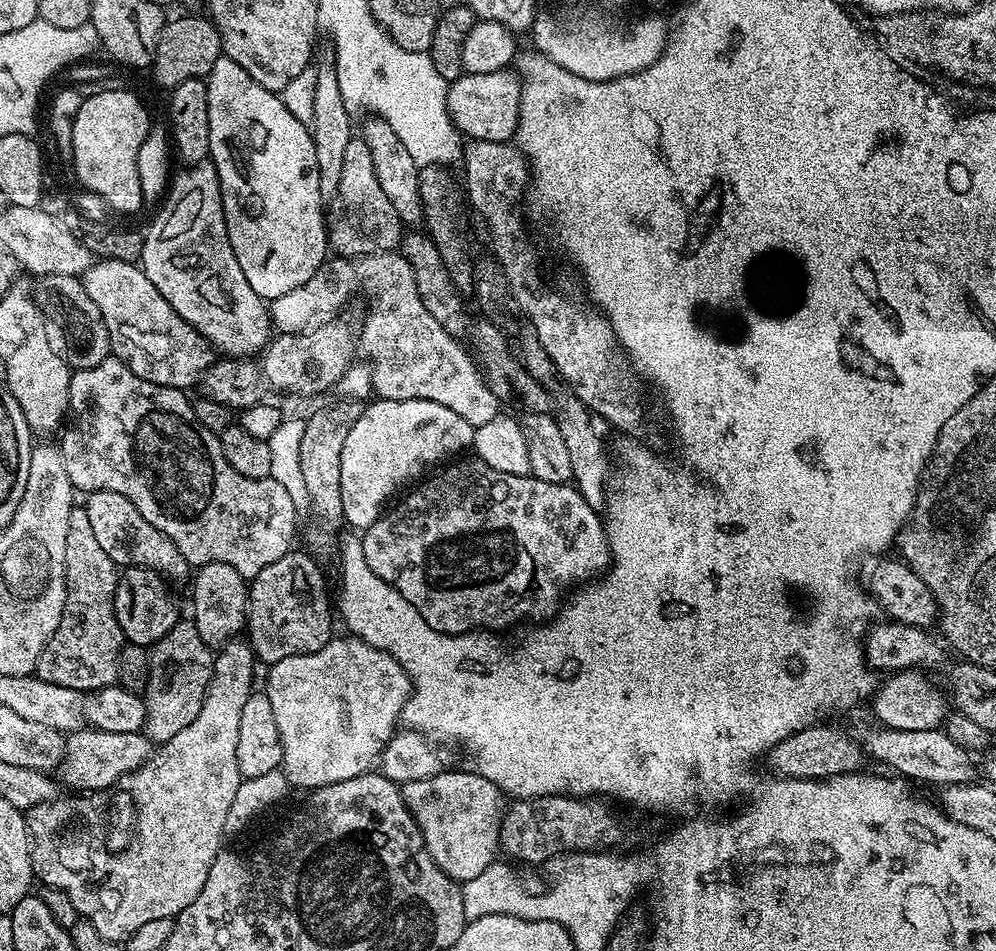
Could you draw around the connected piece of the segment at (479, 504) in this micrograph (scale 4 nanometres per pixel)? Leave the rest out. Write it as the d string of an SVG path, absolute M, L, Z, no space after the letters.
M475 458L459 460L452 462L457 462L457 464L450 465L445 472L433 471L427 479L420 482L425 482L425 484L417 483L411 489L413 492L405 500L397 499L369 528L363 529L362 532L366 566L370 566L370 570L374 570L374 574L378 578L382 578L387 584L394 586L394 590L398 590L402 594L402 598L409 600L413 608L418 610L420 617L431 628L444 632L447 636L456 636L460 632L508 628L511 624L518 623L519 620L547 621L559 609L562 597L565 595L564 588L575 589L581 582L603 573L609 567L608 538L604 535L601 517L587 504L579 490L571 483L542 482L531 475L506 474L502 470L494 470L490 466L486 466L486 462Z

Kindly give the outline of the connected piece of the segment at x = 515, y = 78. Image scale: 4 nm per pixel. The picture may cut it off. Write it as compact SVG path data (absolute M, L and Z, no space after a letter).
M515 71L464 75L448 86L448 116L461 137L503 144L516 134L520 113L520 77Z

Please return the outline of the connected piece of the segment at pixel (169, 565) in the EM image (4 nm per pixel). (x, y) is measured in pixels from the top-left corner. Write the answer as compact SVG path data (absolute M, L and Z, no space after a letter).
M90 492L85 500L88 501L83 501L82 506L90 518L90 530L94 530L94 538L98 538L102 550L110 554L116 565L148 568L172 582L189 575L190 565L178 546L174 546L174 542L170 542L170 538L166 538L162 530L150 526L150 522L146 522L146 518L142 518L138 510L134 510L134 502L113 492Z

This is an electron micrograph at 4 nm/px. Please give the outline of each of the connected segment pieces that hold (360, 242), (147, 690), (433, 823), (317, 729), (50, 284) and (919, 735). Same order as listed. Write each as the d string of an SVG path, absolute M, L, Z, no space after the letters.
M353 138L346 145L342 182L338 182L336 194L340 213L337 214L333 224L331 221L327 234L331 251L337 257L351 258L391 252L401 245L404 225L397 210L394 209L394 204L382 191L382 182L378 182L372 151L370 146L366 146L363 138Z
M177 619L176 624L157 644L150 648L150 678L142 693L146 706L146 722L142 729L153 745L164 744L174 734L186 730L204 705L204 695L212 681L213 649L198 634L191 619Z
M445 770L401 785L403 800L415 819L430 856L439 869L459 884L478 878L499 851L500 818L504 793L474 770Z
M333 638L322 650L314 654L302 654L294 658L282 658L282 662L271 665L268 672L268 688L266 694L270 698L270 706L274 710L274 719L278 722L278 734L282 738L282 758L284 759L282 771L288 778L288 783L293 789L308 788L315 790L333 784L334 782L346 782L346 778L358 778L362 773L369 771L379 761L380 753L384 751L397 731L398 721L404 711L404 704L408 701L408 695L412 693L412 680L406 674L406 670L390 654L370 646L359 638L347 638L340 640Z
M50 274L39 277L34 288L34 299L51 331L60 335L62 355L70 364L85 367L98 366L98 362L112 356L110 346L110 330L106 330L106 321L102 318L102 310L86 294L83 279L66 274Z
M883 726L875 727L860 734L861 747L871 759L873 757L896 770L897 775L909 781L930 782L935 786L969 783L975 777L969 754L944 734L943 729L896 731Z

